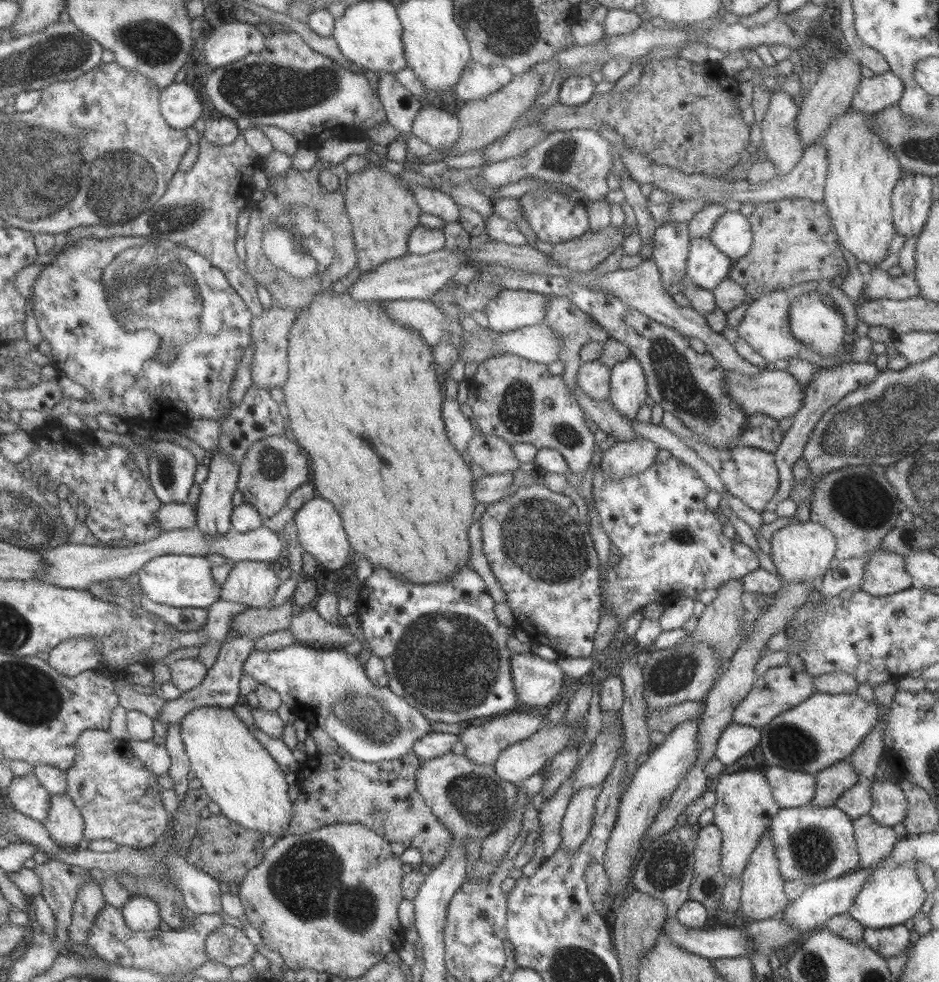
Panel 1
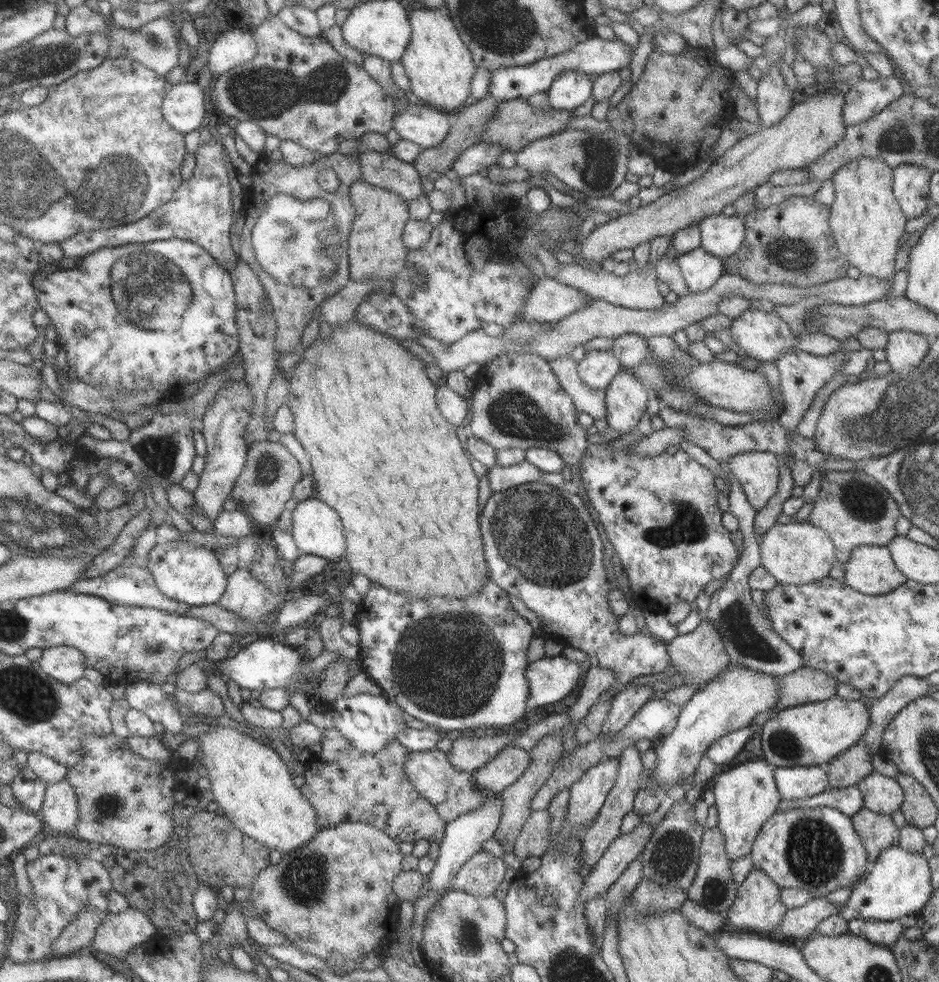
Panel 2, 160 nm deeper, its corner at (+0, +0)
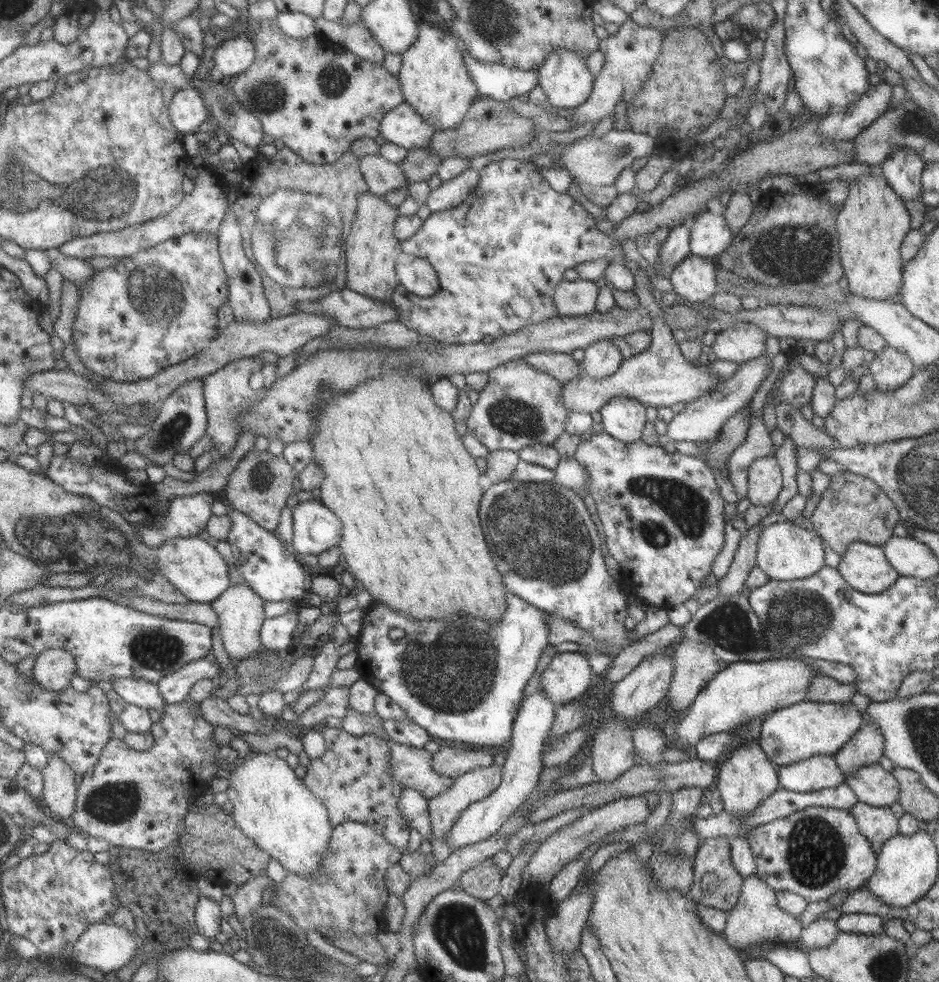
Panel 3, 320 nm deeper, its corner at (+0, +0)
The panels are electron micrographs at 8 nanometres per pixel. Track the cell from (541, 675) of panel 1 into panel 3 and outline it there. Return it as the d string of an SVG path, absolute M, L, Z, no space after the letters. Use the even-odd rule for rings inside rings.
M556 653L540 674L539 689L553 704L577 699L591 682L588 659L580 653Z

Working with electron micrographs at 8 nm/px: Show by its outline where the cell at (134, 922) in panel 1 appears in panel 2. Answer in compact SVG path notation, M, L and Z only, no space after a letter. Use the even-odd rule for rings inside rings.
M128 907L117 914L104 913L88 947L113 958L123 959L125 952L156 934L158 930L145 914Z

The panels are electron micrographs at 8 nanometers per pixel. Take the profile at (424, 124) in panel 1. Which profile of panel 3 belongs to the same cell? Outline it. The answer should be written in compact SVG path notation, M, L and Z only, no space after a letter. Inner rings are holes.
M405 101L388 110L379 123L383 140L408 150L425 147L434 132Z

